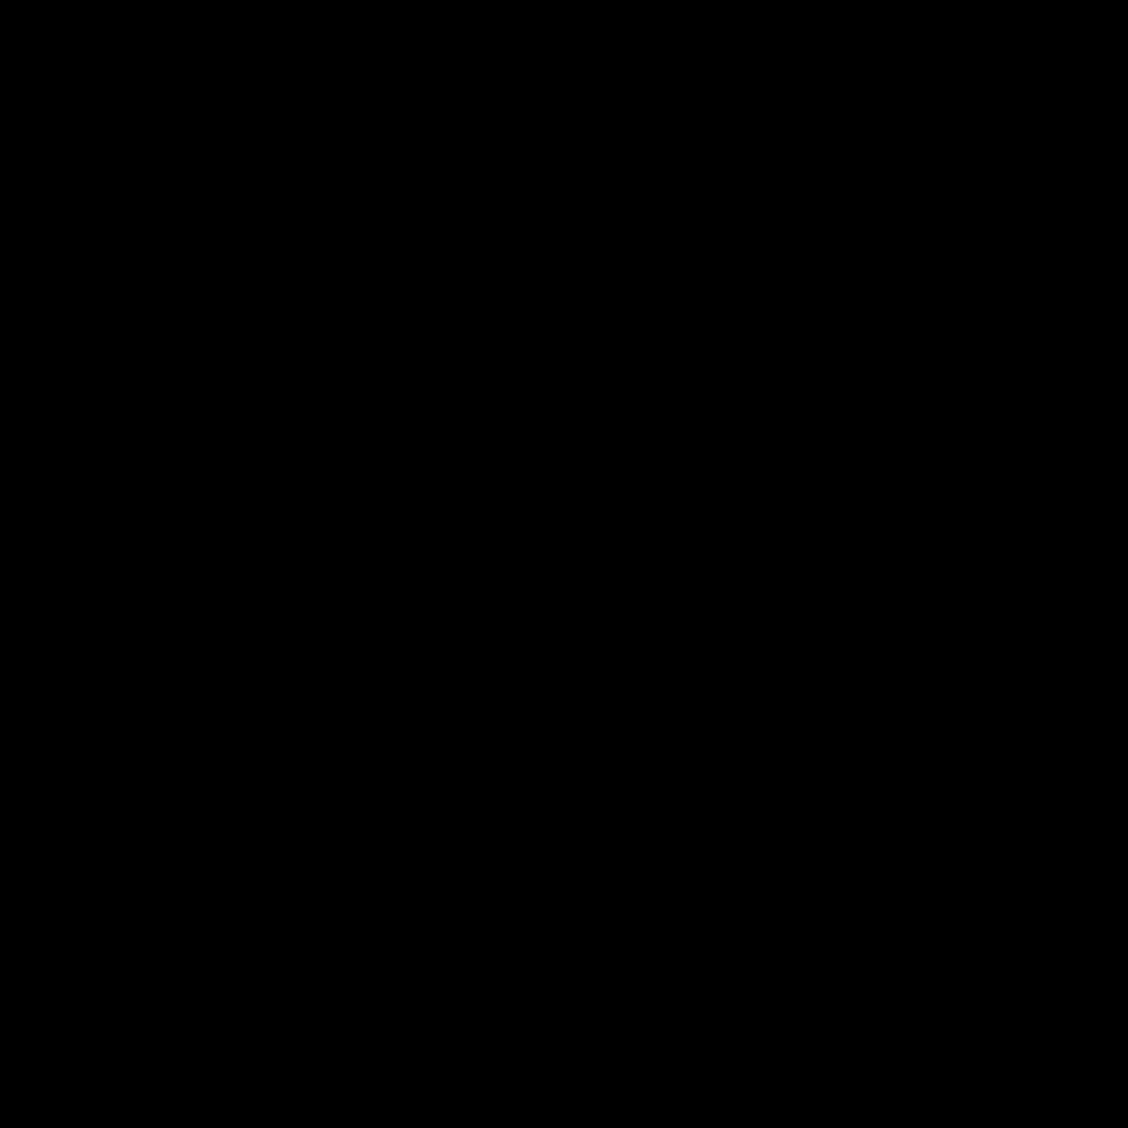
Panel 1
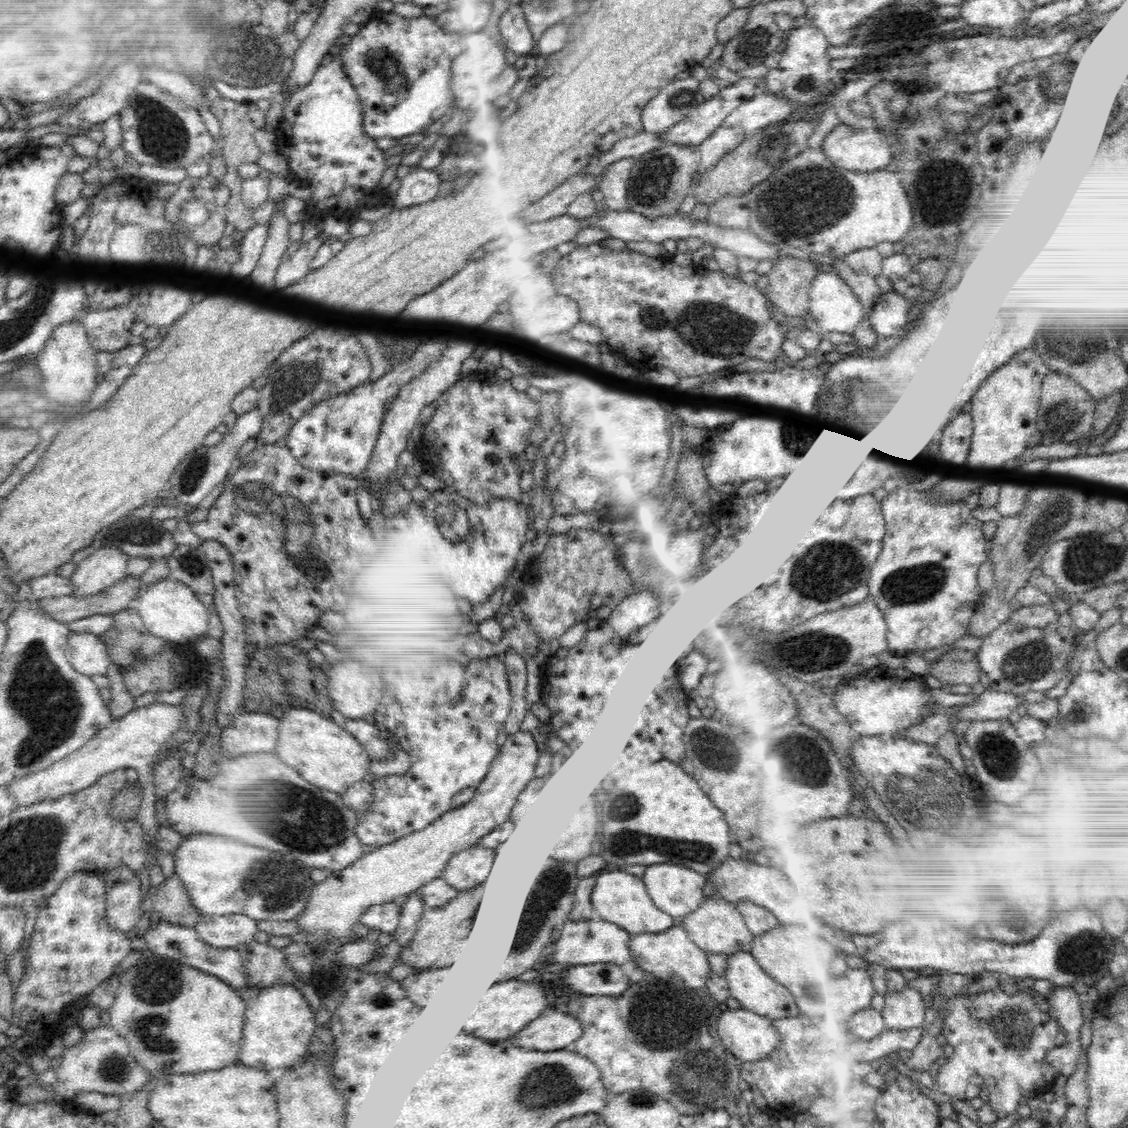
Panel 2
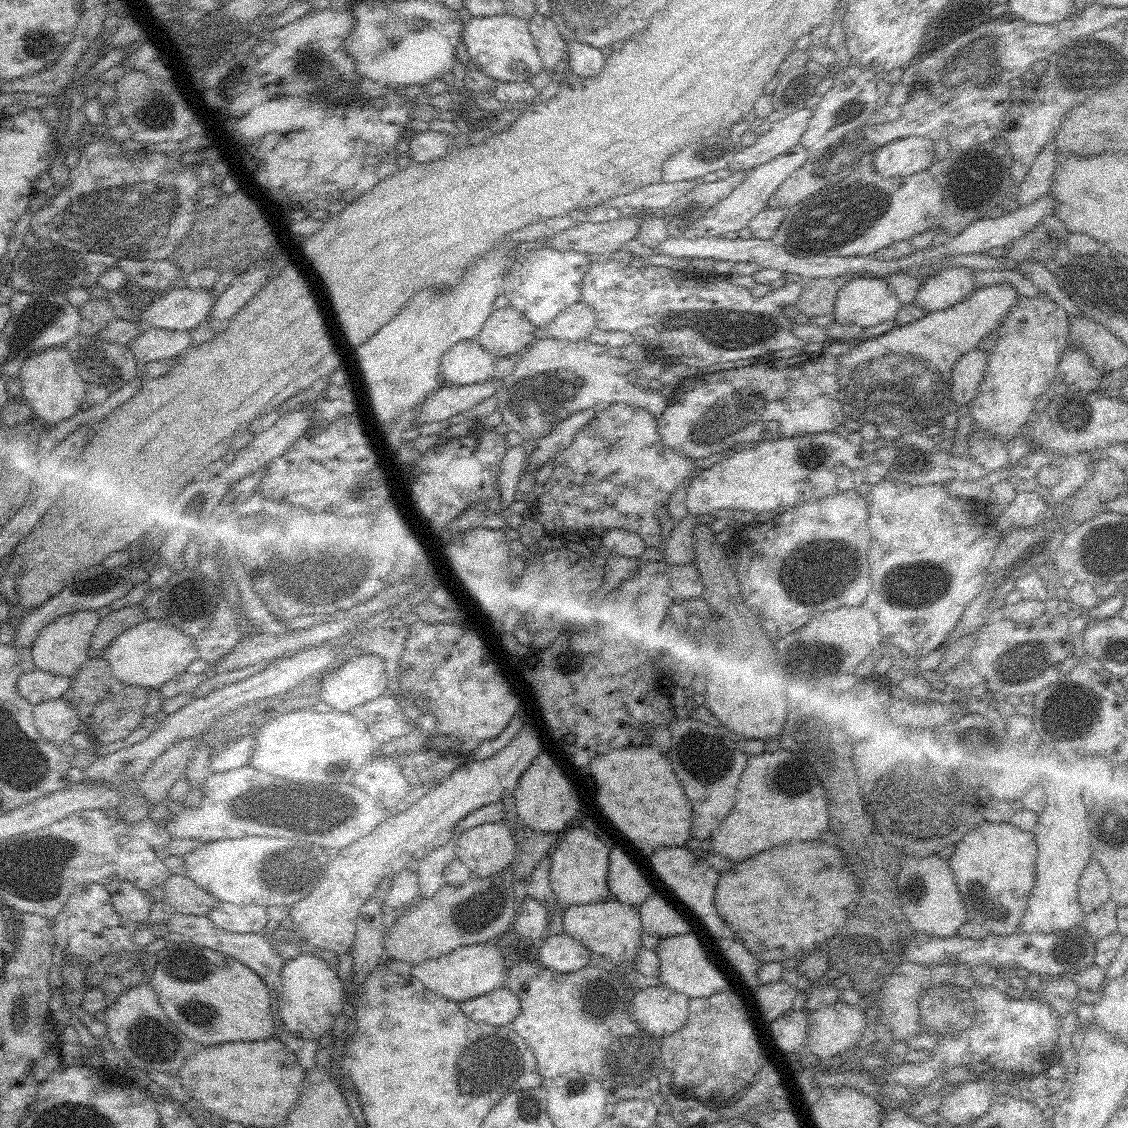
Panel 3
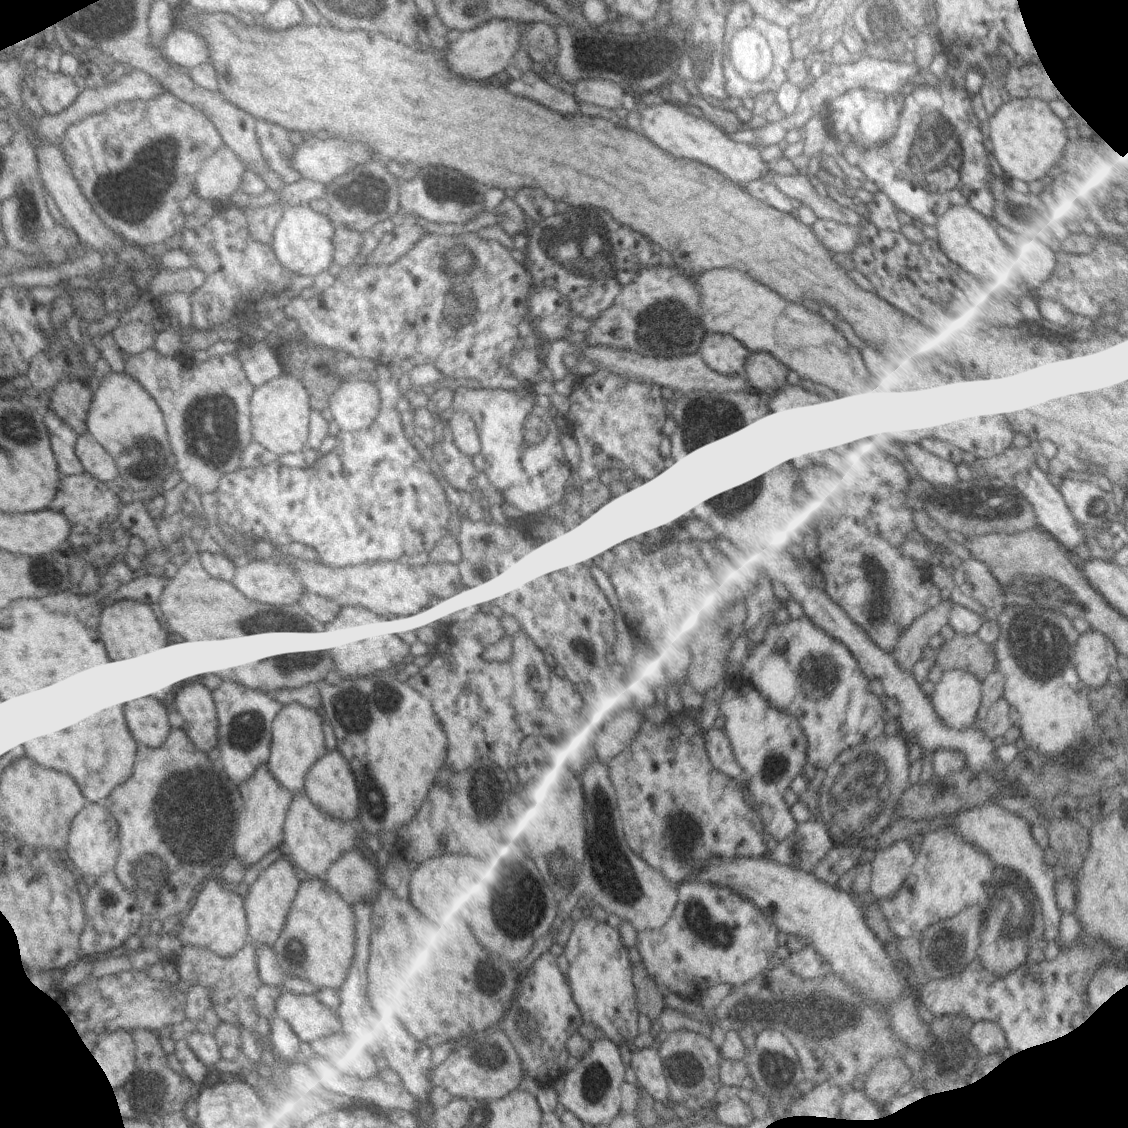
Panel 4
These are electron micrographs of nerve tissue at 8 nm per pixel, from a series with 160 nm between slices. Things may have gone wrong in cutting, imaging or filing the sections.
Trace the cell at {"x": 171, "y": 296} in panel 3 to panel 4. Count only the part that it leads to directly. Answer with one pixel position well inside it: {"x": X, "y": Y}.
{"x": 682, "y": 134}

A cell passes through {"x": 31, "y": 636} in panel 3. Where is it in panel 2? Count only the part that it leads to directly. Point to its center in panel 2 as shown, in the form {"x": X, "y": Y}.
{"x": 147, "y": 539}

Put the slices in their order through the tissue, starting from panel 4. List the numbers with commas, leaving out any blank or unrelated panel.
4, 2, 3

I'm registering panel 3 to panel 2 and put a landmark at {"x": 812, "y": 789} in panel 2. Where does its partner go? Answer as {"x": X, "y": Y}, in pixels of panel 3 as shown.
{"x": 797, "y": 805}

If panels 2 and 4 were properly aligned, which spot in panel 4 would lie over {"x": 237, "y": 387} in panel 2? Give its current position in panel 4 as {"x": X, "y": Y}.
{"x": 557, "y": 200}

